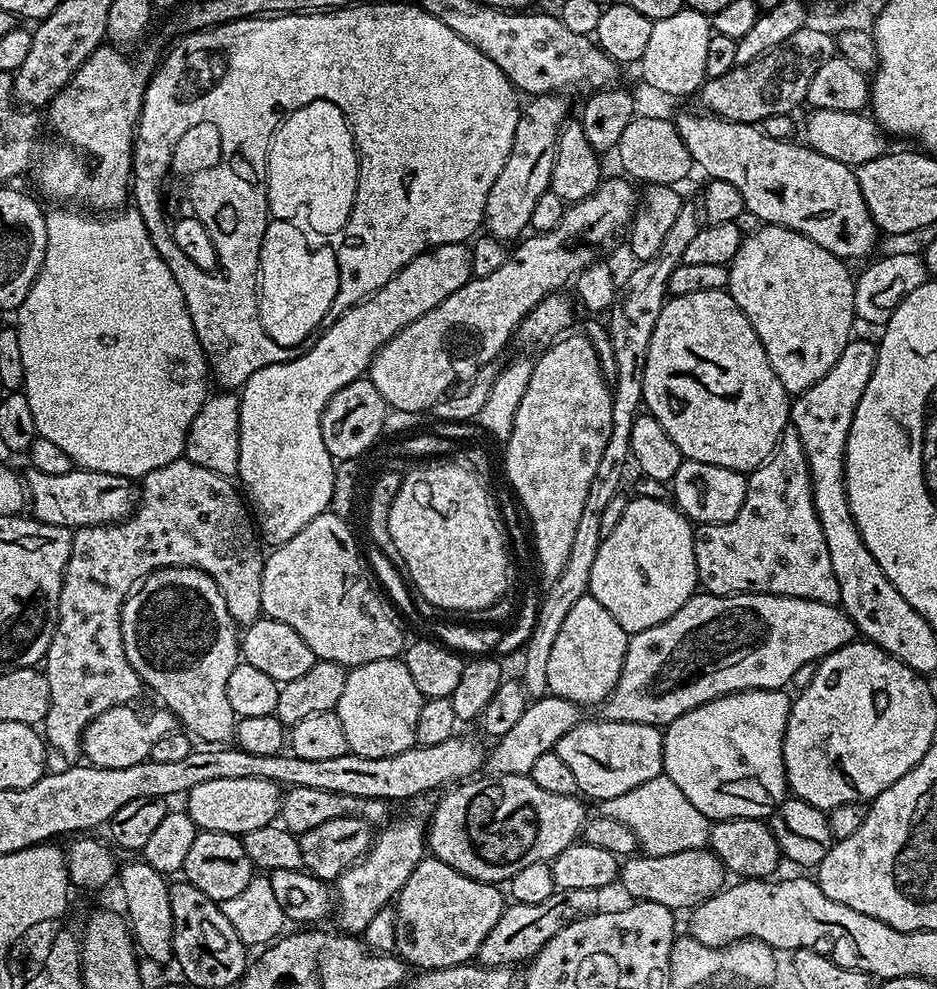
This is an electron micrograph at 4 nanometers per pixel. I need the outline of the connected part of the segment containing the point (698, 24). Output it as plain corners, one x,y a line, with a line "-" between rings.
687,6
670,18
652,21
646,54
638,61
640,76
664,96
688,96
699,93
706,79
706,53
714,35
712,21
705,13

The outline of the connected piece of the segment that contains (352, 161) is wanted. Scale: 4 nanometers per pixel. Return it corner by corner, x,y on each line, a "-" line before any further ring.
315,100
287,113
268,144
268,210
271,216
288,216
304,228
316,228
316,234
332,234
332,228
344,224
348,204
356,201
356,183
360,180
360,157
352,126
334,106
334,102

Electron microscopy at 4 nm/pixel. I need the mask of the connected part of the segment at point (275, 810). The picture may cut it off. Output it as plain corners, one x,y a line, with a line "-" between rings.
262,776
214,778
214,782
202,782
202,786
194,786
187,792
186,811
197,829
243,837
245,832
258,830
258,826
266,826
279,817
281,795
281,785

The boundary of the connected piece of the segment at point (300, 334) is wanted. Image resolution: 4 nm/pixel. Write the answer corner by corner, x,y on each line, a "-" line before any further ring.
268,224
260,247
260,321
266,334
270,334
278,346
287,348
299,349
333,311
329,305
329,292
336,284
334,250
331,246
316,248
304,244
305,238
296,232
296,228
288,228
288,224

